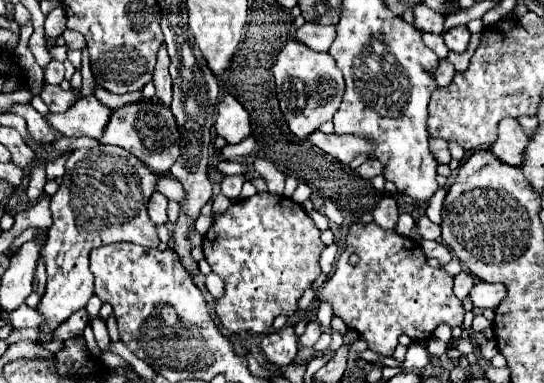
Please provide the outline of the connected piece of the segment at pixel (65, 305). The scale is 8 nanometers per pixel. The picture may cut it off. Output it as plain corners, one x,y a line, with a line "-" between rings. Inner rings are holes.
98,144
96,148
74,150
66,162
66,174
58,192
52,196
52,226
42,248
48,272
46,292
38,304
38,312
46,322
40,326
40,342
50,340
50,332
70,314
84,308
94,294
94,276
88,266
92,248
112,242
134,242
146,248
158,248
160,238
156,224
148,218
146,206
156,192
160,176
120,146

